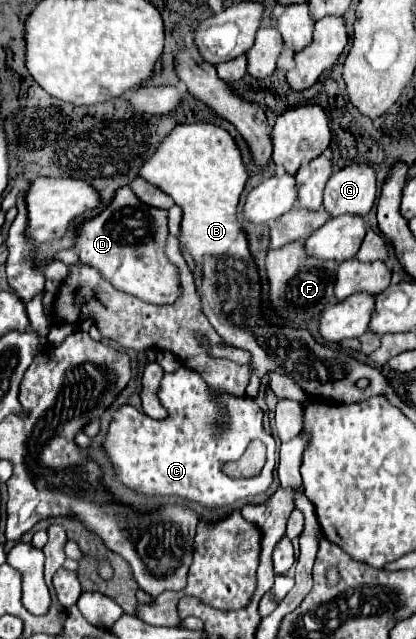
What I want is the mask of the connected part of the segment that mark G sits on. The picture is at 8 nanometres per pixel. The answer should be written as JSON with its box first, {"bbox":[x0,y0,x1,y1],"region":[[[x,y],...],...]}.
{"bbox":[324,164,376,216],"region":[[[348,164],[332,174],[324,190],[324,208],[330,216],[366,216],[376,198],[376,170],[370,164]]]}

